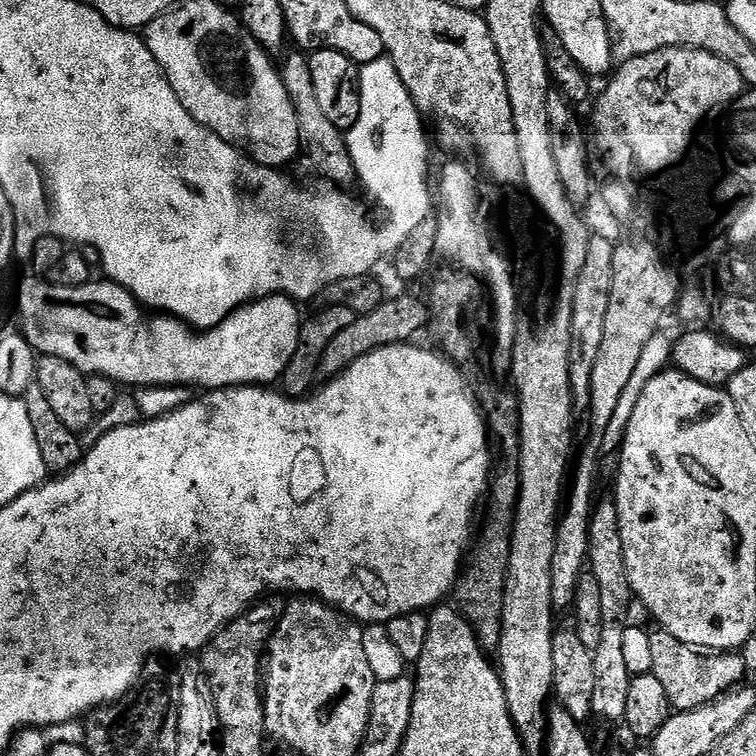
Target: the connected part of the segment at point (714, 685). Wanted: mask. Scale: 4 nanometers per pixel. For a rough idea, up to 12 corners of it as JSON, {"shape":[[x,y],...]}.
{"shape":[[649,631],[651,675],[676,712],[743,681],[735,651],[705,654]]}

